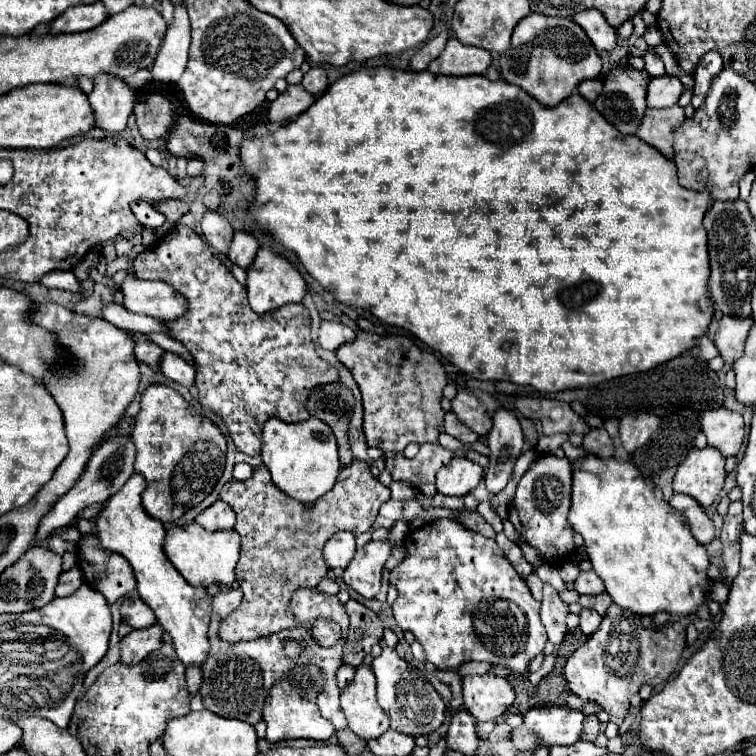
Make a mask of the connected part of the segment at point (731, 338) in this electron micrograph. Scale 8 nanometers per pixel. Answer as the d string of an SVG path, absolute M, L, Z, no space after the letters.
M722 316L720 328L714 336L714 344L728 366L734 366L736 358L740 358L740 354L744 354L744 342L748 338L748 330L750 330L752 322L754 322L752 318L738 320L738 318Z

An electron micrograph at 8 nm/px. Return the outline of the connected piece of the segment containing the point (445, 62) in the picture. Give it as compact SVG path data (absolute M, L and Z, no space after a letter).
M450 38L440 58L436 58L428 66L428 70L446 76L468 76L468 74L484 74L490 64L492 56L488 50L476 46L464 46L456 38Z

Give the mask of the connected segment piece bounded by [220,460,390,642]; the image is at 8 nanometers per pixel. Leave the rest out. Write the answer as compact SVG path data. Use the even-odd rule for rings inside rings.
M354 460L340 470L334 488L312 508L306 508L294 498L288 498L280 488L274 490L268 468L262 464L254 468L250 480L226 482L220 498L236 512L236 532L242 538L236 580L240 590L244 590L240 608L222 622L220 632L224 640L240 642L294 626L290 598L298 588L314 588L326 576L328 566L322 558L326 540L338 530L348 530L355 535L368 532L376 520L378 508L390 500L390 490L370 474L366 462Z

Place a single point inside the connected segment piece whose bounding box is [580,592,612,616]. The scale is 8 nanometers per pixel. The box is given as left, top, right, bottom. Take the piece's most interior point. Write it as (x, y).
(601, 602)

